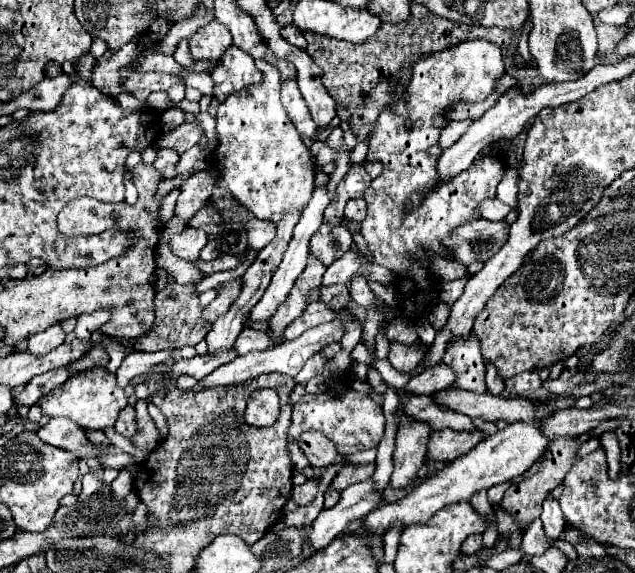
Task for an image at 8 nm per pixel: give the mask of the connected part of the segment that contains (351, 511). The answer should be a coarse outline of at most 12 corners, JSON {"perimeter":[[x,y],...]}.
{"perimeter":[[372,479],[342,491],[320,511],[306,535],[314,553],[328,547],[350,521],[368,515],[384,497]]}

